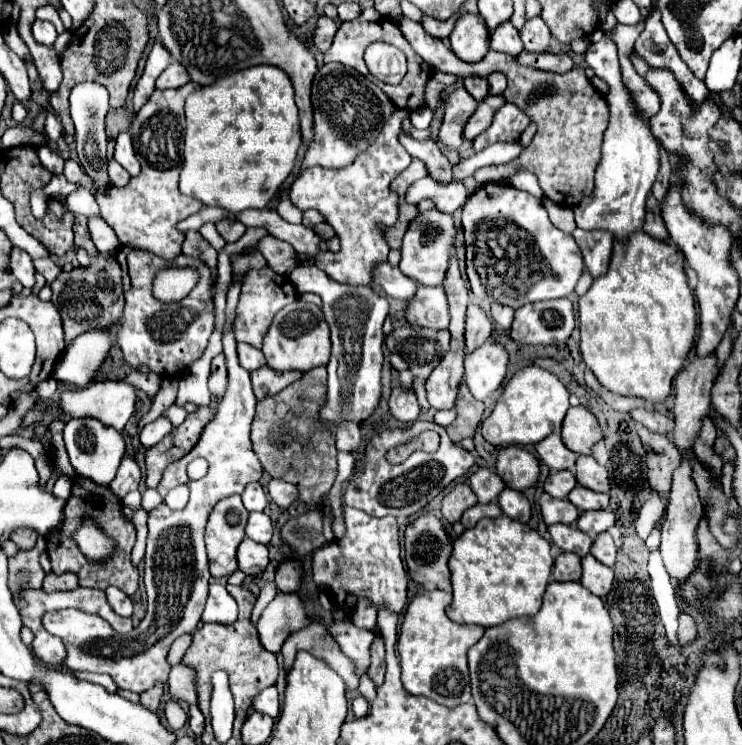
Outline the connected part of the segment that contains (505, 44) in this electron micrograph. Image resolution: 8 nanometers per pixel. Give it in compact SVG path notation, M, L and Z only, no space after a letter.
M509 21L499 25L495 31L491 31L491 49L513 55L513 57L517 57L523 51L521 37Z

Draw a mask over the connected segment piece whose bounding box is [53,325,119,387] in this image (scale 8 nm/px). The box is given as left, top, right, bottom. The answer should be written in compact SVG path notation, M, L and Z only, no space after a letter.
M119 325L111 327L111 331L89 331L79 335L75 343L67 345L59 361L55 363L53 377L57 381L67 381L73 387L85 387L93 381L95 371L105 361L111 343L115 341Z

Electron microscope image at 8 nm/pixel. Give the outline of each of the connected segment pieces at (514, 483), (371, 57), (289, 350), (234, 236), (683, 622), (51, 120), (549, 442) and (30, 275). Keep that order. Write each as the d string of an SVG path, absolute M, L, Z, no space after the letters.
M505 447L497 457L497 475L509 489L525 491L539 481L539 461L521 447Z
M377 41L365 49L365 63L371 75L385 83L399 83L407 73L407 60L397 47Z
M297 299L283 307L263 337L263 355L267 359L267 367L275 371L309 371L319 365L327 365L331 355L331 339L329 325L323 317L321 307Z
M223 219L223 223L217 223L217 231L227 243L235 243L237 239L243 237L245 227L243 227L243 223L235 223L231 219Z
M681 613L679 617L679 641L681 645L691 645L697 637L697 623L693 621L691 615Z
M48 112L46 117L45 133L46 135L49 135L49 139L51 139L51 141L58 141L58 139L63 135L63 128L61 123L51 112Z
M549 435L547 439L539 441L539 443L535 445L535 449L537 449L541 461L543 461L549 469L553 469L553 471L563 471L563 469L573 471L573 469L575 469L577 455L563 445L563 441L561 441L559 435Z
M13 247L13 251L11 251L11 269L13 269L13 275L19 279L19 283L23 287L33 289L33 285L35 285L35 267L33 267L31 257L25 251Z

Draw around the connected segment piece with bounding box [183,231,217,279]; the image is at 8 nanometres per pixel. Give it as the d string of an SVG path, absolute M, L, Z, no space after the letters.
M187 231L183 253L187 257L199 257L205 261L205 265L211 269L211 279L217 277L217 251L201 237L199 231Z

